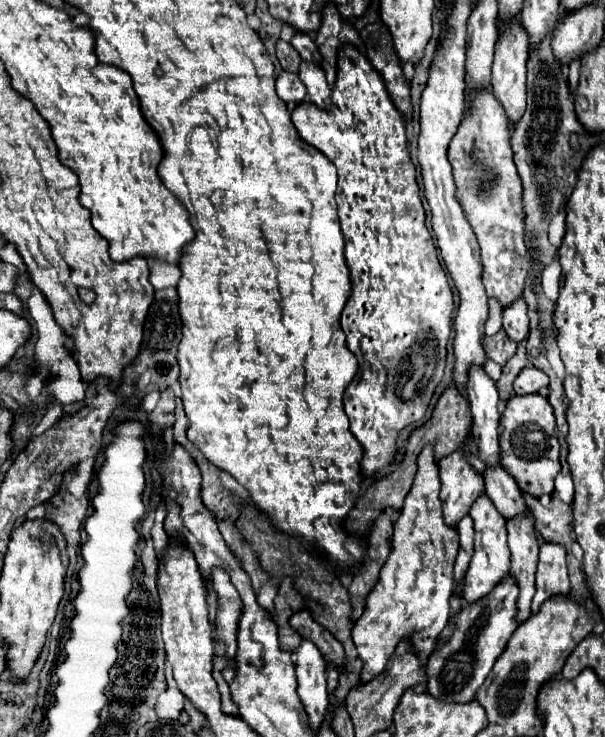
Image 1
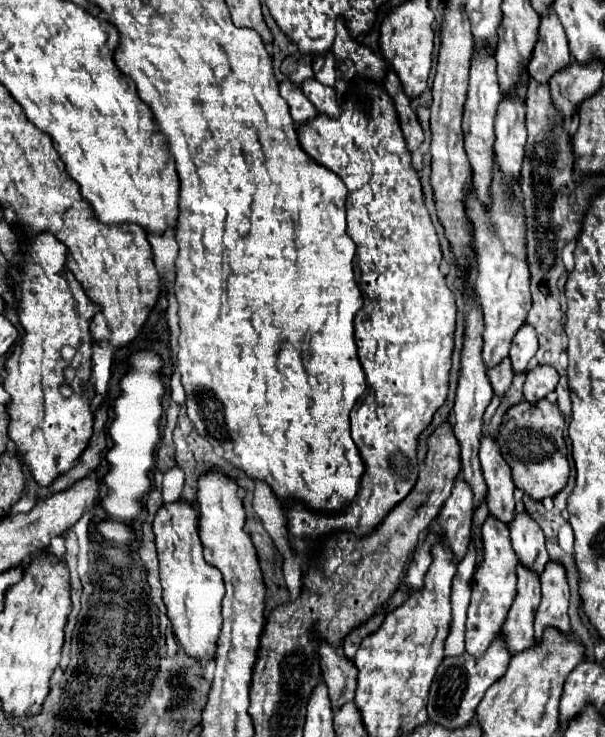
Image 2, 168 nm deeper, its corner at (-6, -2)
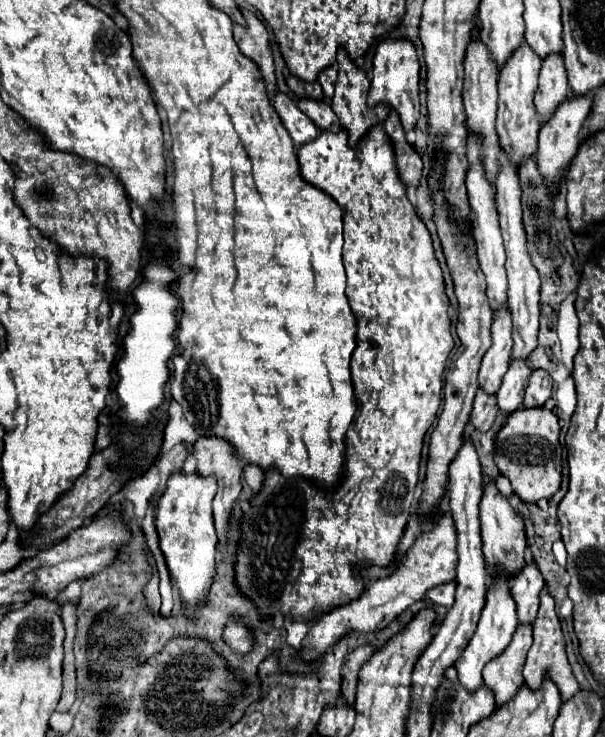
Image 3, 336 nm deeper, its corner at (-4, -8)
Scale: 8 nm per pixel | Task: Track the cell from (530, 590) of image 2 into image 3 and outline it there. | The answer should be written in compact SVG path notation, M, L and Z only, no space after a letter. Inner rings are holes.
M519 624L511 644L483 670L485 684L493 690L497 706L511 700L523 684L523 664L533 644L533 624Z

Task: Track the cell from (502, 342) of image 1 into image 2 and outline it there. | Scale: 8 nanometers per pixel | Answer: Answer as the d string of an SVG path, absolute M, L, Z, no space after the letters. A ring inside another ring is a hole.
M505 358L505 362L501 362L501 366L487 370L487 376L489 376L489 382L493 386L495 396L503 398L505 392L509 390L509 386L511 386L511 380L513 380L513 372L509 370L509 358Z

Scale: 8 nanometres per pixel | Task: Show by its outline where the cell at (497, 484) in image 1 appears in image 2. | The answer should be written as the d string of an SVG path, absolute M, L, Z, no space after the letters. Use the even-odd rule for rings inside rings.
M517 512L517 518L513 526L509 526L509 530L519 564L527 566L531 572L537 572L541 576L545 564L549 562L549 556L545 550L545 536L539 524L527 512Z

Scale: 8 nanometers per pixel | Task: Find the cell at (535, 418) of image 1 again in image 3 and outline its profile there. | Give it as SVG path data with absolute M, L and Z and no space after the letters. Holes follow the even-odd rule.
M533 370L529 378L529 386L525 392L523 406L509 414L507 424L499 430L495 438L495 464L503 476L511 480L515 494L527 502L535 504L541 498L551 498L561 486L561 444L559 444L559 418L543 408L543 404L551 398L551 376L547 370ZM541 406L541 408L537 408Z

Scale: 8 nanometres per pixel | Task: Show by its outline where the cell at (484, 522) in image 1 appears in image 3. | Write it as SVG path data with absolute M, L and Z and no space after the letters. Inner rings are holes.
M495 568L491 584L487 588L487 600L485 600L485 608L481 612L481 620L477 624L475 636L471 638L471 644L467 644L467 648L463 650L463 654L459 656L459 660L455 662L457 672L459 672L459 680L467 690L475 690L483 684L483 666L495 658L499 652L503 652L503 648L507 648L507 644L511 642L511 636L519 624L517 620L517 604L511 596L511 576L507 576L507 572L503 572L503 568Z

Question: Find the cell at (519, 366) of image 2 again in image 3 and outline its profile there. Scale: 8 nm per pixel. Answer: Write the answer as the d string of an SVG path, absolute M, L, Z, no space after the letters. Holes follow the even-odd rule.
M511 360L511 366L507 370L507 374L503 376L503 384L497 392L497 404L501 412L513 412L517 408L521 408L523 402L523 394L525 388L529 384L529 376L531 376L531 368L527 366L527 360Z

